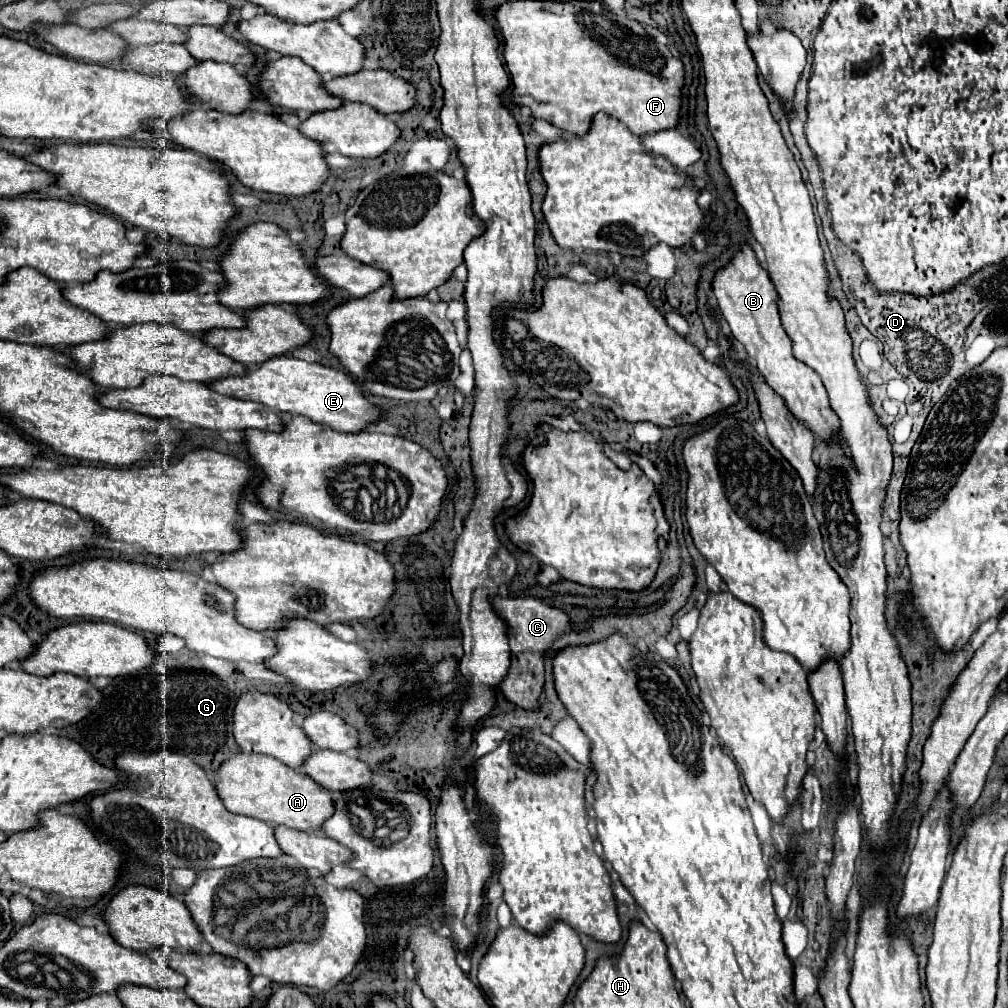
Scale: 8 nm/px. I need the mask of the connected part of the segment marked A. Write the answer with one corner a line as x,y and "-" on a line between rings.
235,754
219,768
219,796
229,812
251,816
273,826
287,826
301,832
321,832
321,826
335,812
335,800
329,790
313,778
261,754

